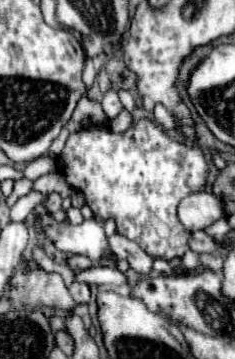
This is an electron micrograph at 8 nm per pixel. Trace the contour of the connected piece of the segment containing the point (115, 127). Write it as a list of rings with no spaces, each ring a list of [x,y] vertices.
[[[123,109],[115,119],[109,121],[109,129],[111,131],[127,131],[131,127],[131,123],[133,123],[133,115],[127,109]]]

